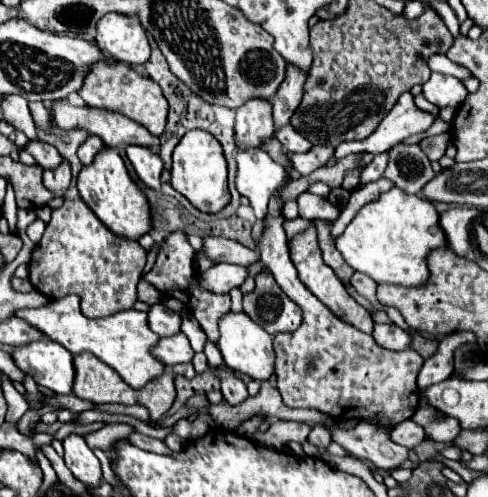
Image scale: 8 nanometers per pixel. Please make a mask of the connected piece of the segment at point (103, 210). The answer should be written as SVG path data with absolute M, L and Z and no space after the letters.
M105 148L97 154L91 166L85 166L77 178L77 190L83 202L97 214L97 218L117 236L127 240L139 240L147 234L151 226L151 212L149 202L141 188L131 180L119 152L115 148Z

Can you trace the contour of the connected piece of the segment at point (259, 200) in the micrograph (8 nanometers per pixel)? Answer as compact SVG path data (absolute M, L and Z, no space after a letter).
M241 150L237 152L237 176L235 188L245 196L261 220L267 214L267 202L271 192L283 182L283 168L279 168L273 158L261 150Z

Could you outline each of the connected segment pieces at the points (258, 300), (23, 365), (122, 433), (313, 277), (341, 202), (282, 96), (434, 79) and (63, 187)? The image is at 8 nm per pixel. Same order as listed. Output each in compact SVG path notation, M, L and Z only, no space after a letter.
M263 272L255 282L255 290L243 296L243 312L271 336L297 330L301 324L301 308L289 298L275 298L275 294L279 294L279 286L273 276Z
M41 338L37 342L29 342L21 348L15 348L11 358L15 366L33 376L39 386L49 388L57 394L73 392L73 354L61 344L49 338Z
M109 424L109 426L103 426L101 430L97 432L91 432L91 434L85 434L85 442L91 446L91 448L101 448L107 452L109 444L113 444L115 440L119 438L125 438L129 436L131 432L135 432L131 426L127 424Z
M311 224L311 226L309 226L307 230L303 230L299 236L293 236L287 244L289 244L289 254L291 254L291 260L293 260L295 268L297 268L297 272L299 272L301 282L303 282L337 318L343 318L343 322L359 328L359 330L365 332L365 334L371 334L371 330L373 330L373 320L371 320L371 316L367 314L367 310L365 310L363 306L359 306L359 304L349 296L349 292L345 290L343 282L341 282L341 280L335 276L335 272L323 262L321 250L319 250L319 242L317 242L317 230L315 230L315 226Z
M333 188L333 190L329 192L327 200L329 200L335 208L343 208L343 206L347 204L347 200L349 200L349 192L347 192L345 188Z
M287 66L287 78L279 86L277 94L271 100L271 104L273 104L275 130L279 130L281 126L287 126L289 124L295 108L301 102L305 80L307 80L307 76L301 70L297 70L295 66Z
M433 72L431 78L423 84L423 96L437 108L457 108L467 98L467 90L455 76Z
M63 160L63 164L59 166L59 170L57 168L55 170L49 170L49 172L45 170L43 172L43 184L45 184L45 188L49 192L53 192L55 198L61 198L67 192L69 184L71 184L71 168L69 168L69 162Z

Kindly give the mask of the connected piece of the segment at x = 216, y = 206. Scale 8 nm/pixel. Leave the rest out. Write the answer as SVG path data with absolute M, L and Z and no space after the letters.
M205 130L187 132L173 150L171 166L171 186L183 194L197 210L215 214L229 202L227 190L227 162L221 150L219 140Z

